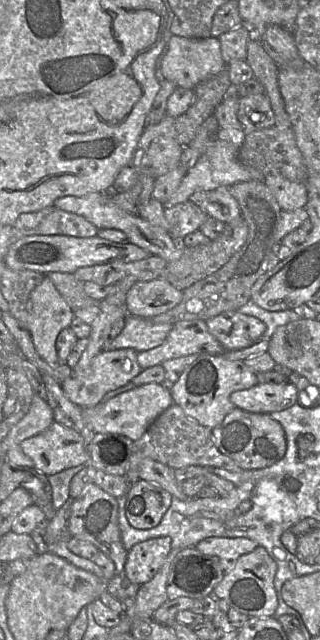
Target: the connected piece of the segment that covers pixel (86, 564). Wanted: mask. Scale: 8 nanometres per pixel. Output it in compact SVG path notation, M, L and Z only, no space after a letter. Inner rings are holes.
M70 497L60 509L55 511L52 519L46 521L44 525L44 542L47 545L47 550L64 558L74 566L103 578L103 571L98 565L90 559L72 553L67 547L69 541L67 521L72 503L73 498Z

